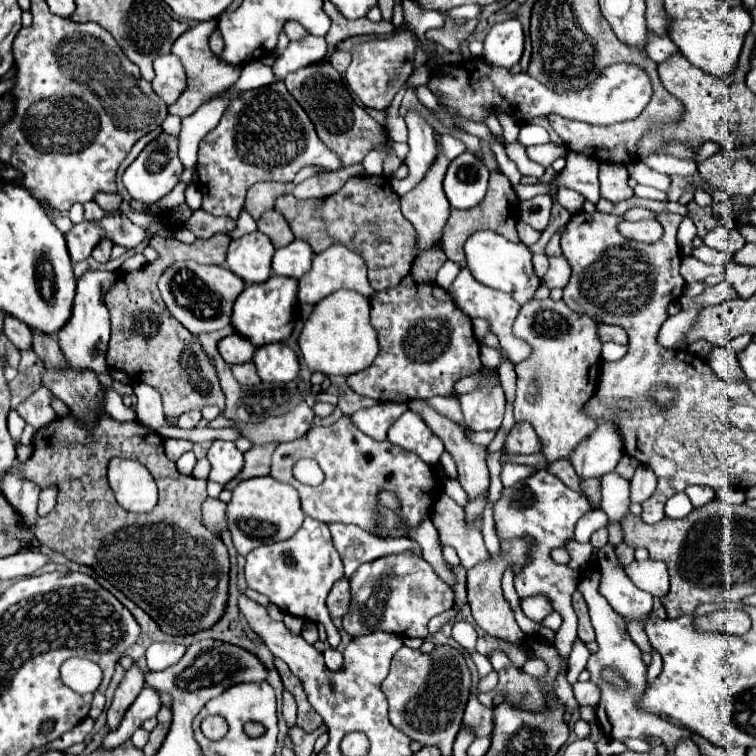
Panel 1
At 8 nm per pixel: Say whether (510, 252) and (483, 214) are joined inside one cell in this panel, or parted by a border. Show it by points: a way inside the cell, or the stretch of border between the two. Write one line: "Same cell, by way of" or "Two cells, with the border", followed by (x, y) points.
Two cells, with the border (466, 266), (464, 244), (477, 231), (493, 230), (495, 233), (500, 233), (503, 237), (509, 239), (509, 241), (520, 242)

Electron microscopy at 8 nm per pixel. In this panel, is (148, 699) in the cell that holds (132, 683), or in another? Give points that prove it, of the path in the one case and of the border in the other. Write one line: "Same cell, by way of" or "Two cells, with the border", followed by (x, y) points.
Two cells, with the border (109, 732), (119, 728), (125, 713), (135, 702), (139, 693), (141, 693), (145, 683)

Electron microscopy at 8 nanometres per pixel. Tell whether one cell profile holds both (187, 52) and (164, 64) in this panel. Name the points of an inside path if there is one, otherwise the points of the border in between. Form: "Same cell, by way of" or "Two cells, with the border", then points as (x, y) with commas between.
Two cells, with the border (168, 106), (176, 103), (177, 99), (186, 89), (186, 73), (183, 64), (171, 52)

